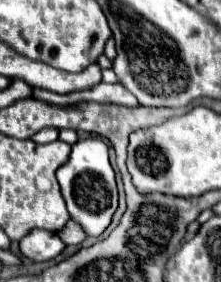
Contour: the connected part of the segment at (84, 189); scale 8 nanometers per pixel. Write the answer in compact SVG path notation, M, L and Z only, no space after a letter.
M90 135L72 145L70 159L56 171L56 179L60 183L62 197L68 205L70 217L80 223L80 227L92 235L98 237L102 231L110 225L112 215L118 207L118 189L114 181L114 169L108 161L108 145L104 137Z

